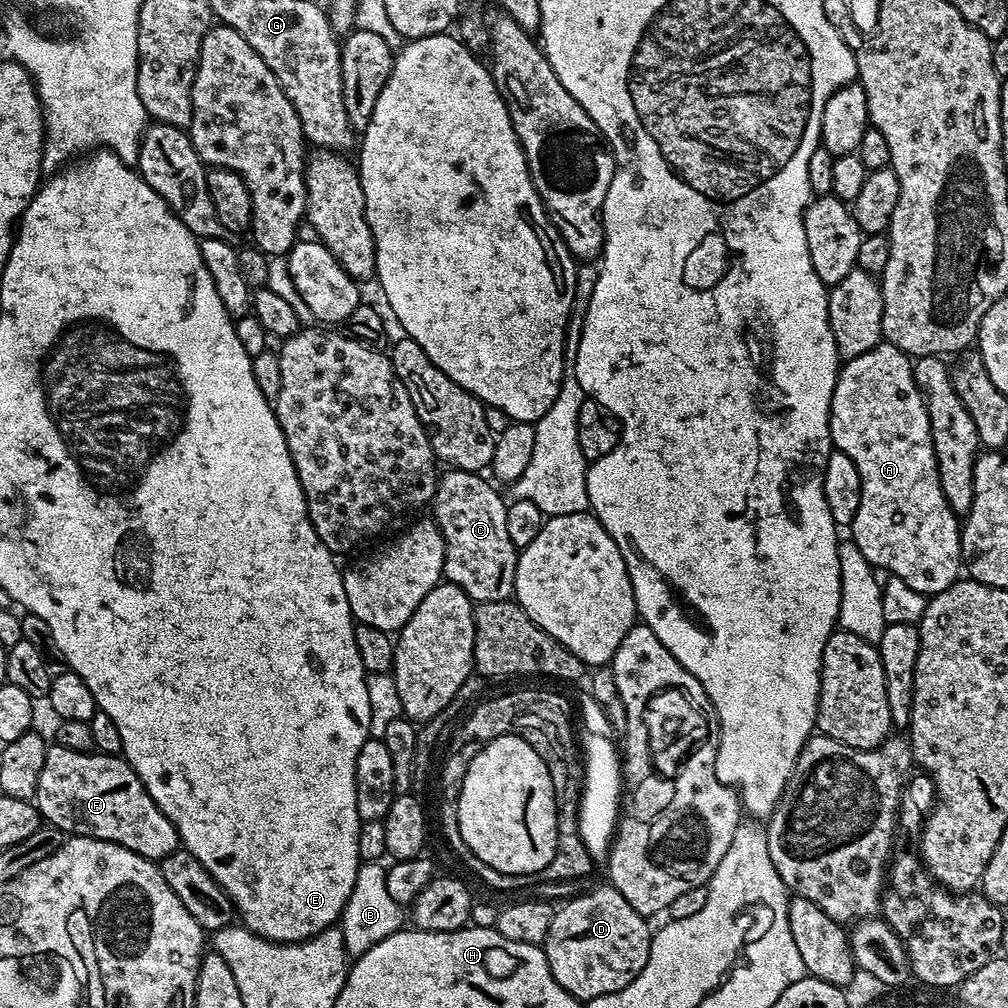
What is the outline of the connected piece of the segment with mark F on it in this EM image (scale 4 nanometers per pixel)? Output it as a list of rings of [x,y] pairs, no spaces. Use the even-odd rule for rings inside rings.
[[[80,750],[80,760],[88,760],[88,776],[80,776],[80,764],[68,760],[68,834],[114,842],[132,852],[132,832],[136,832],[140,840],[148,840],[144,848],[152,848],[152,852],[140,856],[153,862],[162,861],[177,851],[176,827],[158,810],[150,794],[145,794],[144,800],[132,796],[132,775],[136,771],[127,760],[95,750]],[[124,772],[128,772],[128,776],[124,776]],[[84,780],[88,780],[88,784],[84,784]]]

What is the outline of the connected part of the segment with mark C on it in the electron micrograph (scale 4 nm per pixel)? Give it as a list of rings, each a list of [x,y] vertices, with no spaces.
[[[452,468],[445,471],[436,481],[436,493],[432,496],[431,515],[444,539],[443,579],[458,586],[473,602],[480,604],[498,604],[513,599],[516,590],[516,558],[518,549],[510,542],[506,531],[508,504],[496,493],[495,483],[487,484],[480,472],[464,472]]]

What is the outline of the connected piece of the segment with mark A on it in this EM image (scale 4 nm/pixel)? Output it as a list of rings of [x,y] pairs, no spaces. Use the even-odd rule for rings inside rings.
[[[881,342],[872,348],[866,354],[858,354],[854,359],[847,361],[841,367],[834,386],[834,394],[830,402],[830,434],[832,435],[833,449],[841,451],[854,462],[858,468],[858,475],[861,479],[861,501],[858,505],[857,513],[854,514],[853,522],[850,525],[851,543],[858,546],[858,550],[862,550],[864,557],[871,562],[873,568],[882,570],[882,556],[874,556],[872,548],[870,548],[870,524],[880,524],[880,532],[886,536],[880,536],[880,540],[890,540],[890,544],[894,546],[894,556],[896,556],[896,548],[906,548],[912,550],[912,554],[916,556],[928,556],[930,564],[934,562],[934,556],[938,558],[938,592],[946,590],[952,583],[950,578],[958,578],[962,572],[962,557],[960,555],[960,529],[961,521],[958,519],[957,513],[952,511],[951,506],[946,502],[946,494],[942,494],[942,486],[940,485],[940,475],[938,474],[938,466],[936,465],[936,455],[934,454],[934,446],[932,445],[932,435],[930,434],[930,418],[928,417],[928,406],[926,397],[920,391],[920,387],[916,385],[916,379],[912,373],[913,361],[909,355],[898,348],[896,345],[887,342]]]

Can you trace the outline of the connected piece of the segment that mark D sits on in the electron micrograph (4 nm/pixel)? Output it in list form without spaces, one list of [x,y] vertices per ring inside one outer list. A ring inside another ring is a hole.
[[[604,884],[572,899],[553,913],[550,930],[542,945],[542,954],[547,958],[554,980],[576,1000],[587,1002],[624,989],[642,972],[654,939],[649,924],[647,917],[638,914],[615,887]]]

